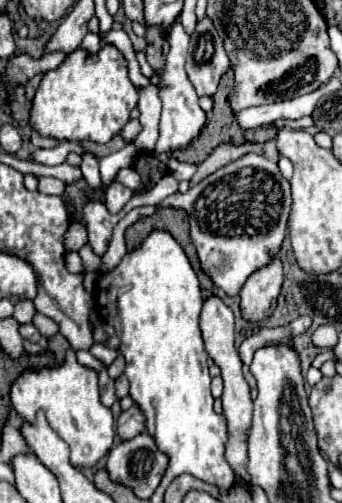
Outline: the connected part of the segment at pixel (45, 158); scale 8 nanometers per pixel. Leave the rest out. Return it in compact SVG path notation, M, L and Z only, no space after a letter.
M59 142L59 146L53 148L53 150L41 150L41 148L37 148L31 154L31 160L37 162L37 164L45 164L45 166L57 166L57 164L65 162L65 158L67 158L69 152L91 154L91 152L85 152L83 146L79 146L77 142Z

